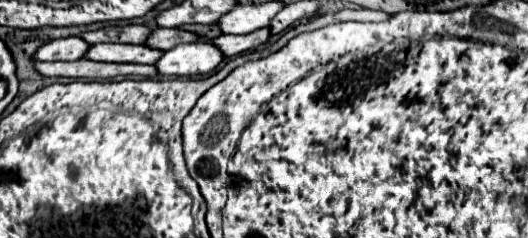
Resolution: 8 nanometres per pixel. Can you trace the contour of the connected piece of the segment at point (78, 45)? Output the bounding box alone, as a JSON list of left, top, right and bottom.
[32,36,88,62]

